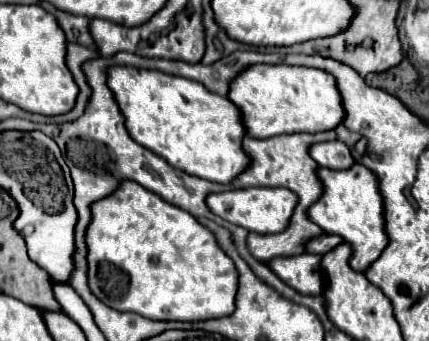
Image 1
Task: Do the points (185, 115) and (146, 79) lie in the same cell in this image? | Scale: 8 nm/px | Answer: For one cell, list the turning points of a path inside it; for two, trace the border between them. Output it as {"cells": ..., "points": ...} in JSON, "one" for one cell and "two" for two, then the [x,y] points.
{"cells":"one","points":[[183,121]]}

